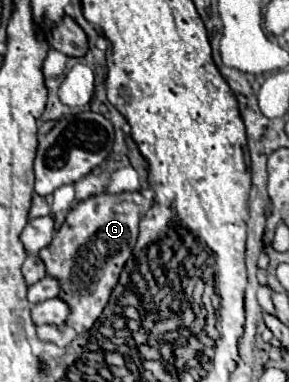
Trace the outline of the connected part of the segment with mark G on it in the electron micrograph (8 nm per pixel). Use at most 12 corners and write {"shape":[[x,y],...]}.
{"shape":[[140,191],[90,195],[40,251],[92,329],[132,255]]}

